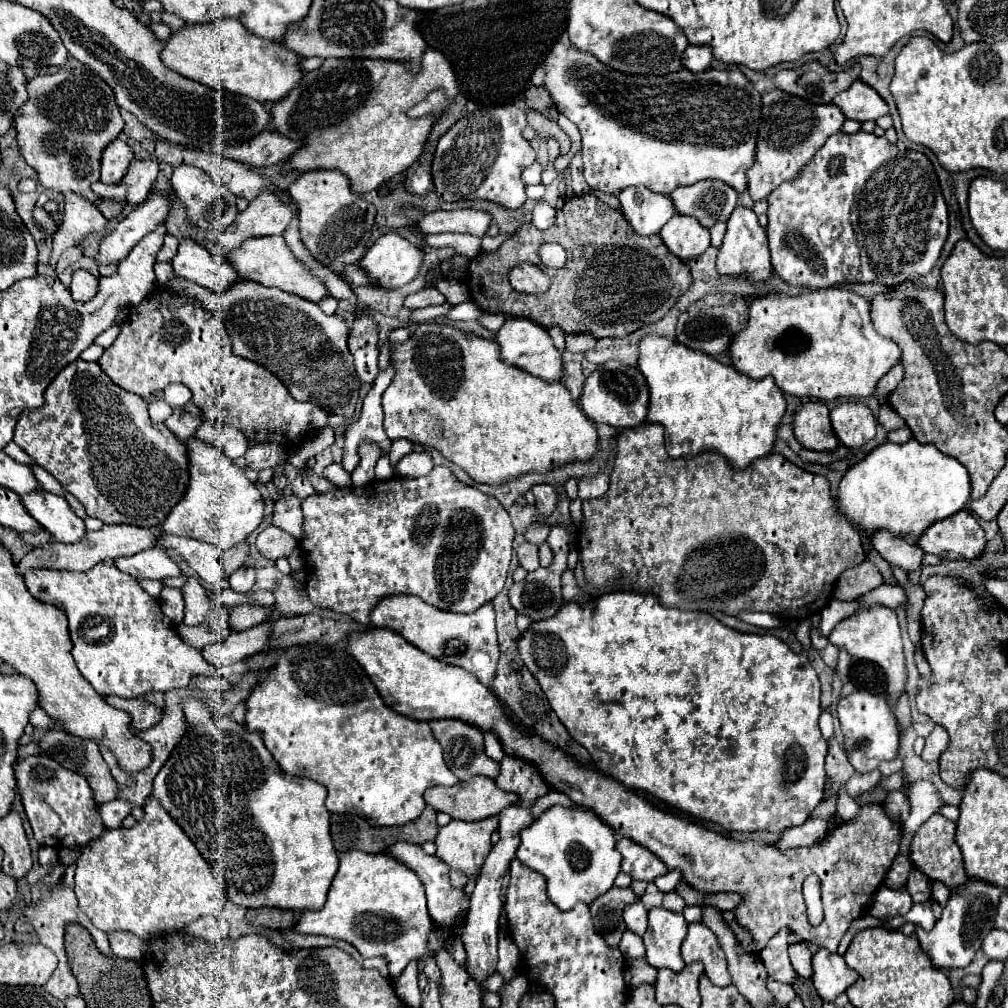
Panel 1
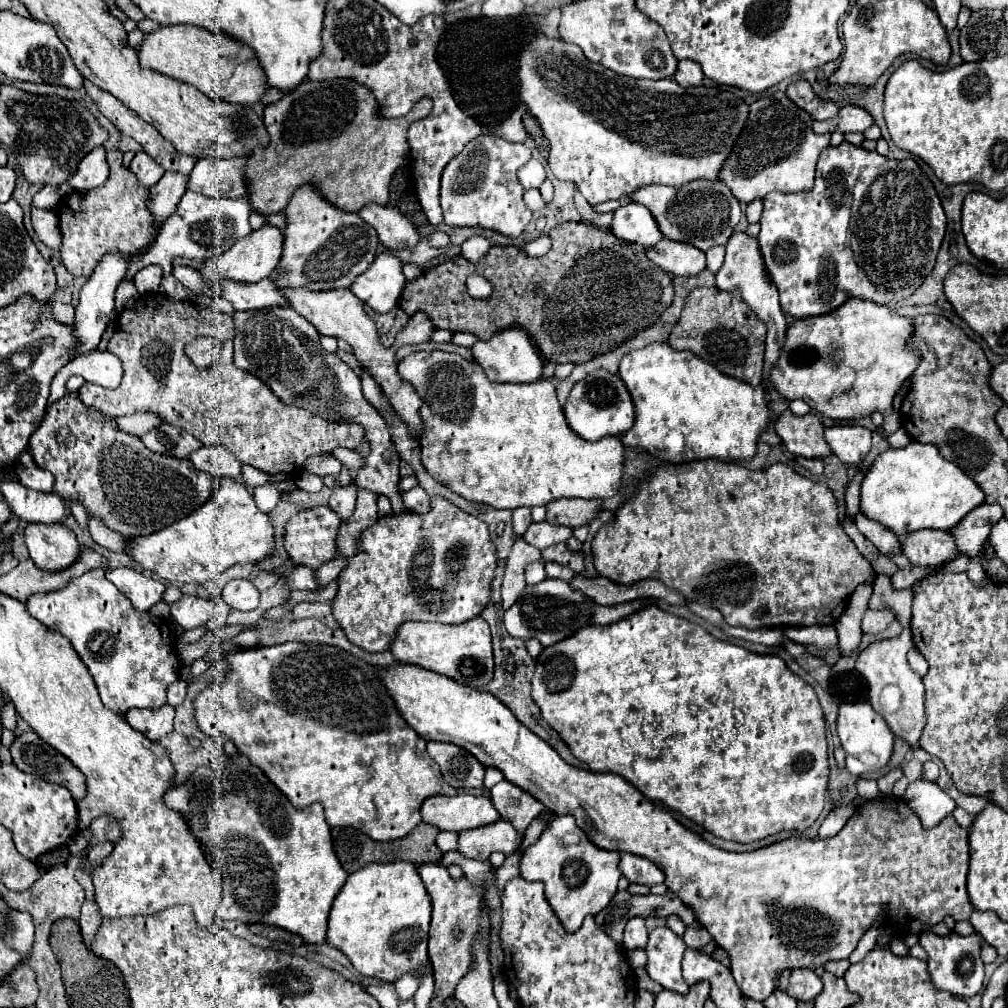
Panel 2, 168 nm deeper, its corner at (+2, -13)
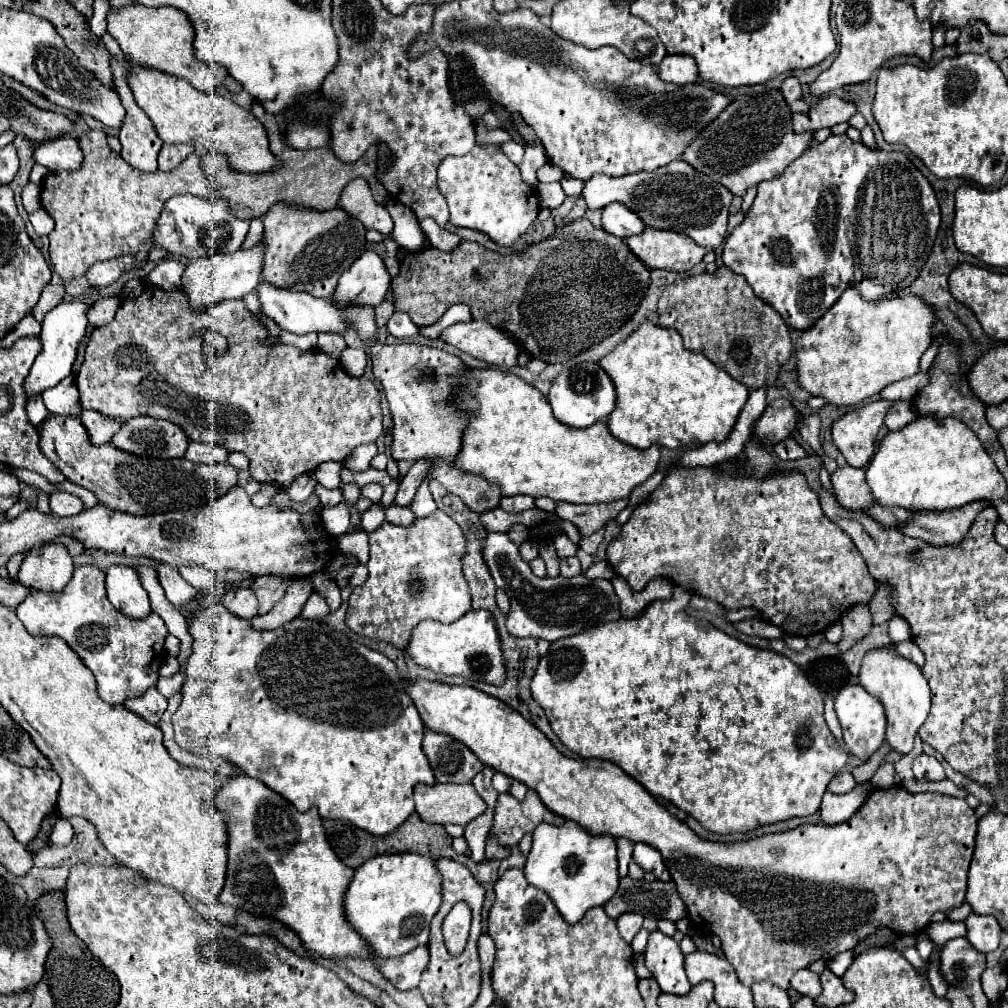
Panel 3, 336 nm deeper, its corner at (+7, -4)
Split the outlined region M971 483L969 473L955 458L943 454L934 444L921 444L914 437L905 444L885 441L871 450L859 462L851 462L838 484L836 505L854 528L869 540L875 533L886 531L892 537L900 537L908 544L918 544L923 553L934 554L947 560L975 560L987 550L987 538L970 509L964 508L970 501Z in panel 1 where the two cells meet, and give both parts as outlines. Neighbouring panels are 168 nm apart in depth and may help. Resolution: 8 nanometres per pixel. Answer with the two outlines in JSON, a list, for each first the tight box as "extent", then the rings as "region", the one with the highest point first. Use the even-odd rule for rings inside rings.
[{"extent":[836,437,971,545],"region":[[[912,437],[905,444],[885,441],[861,461],[851,462],[838,484],[836,505],[839,514],[869,540],[874,539],[875,533],[886,531],[891,533],[892,537],[900,537],[908,544],[915,545],[925,530],[930,529],[935,522],[950,518],[962,510],[970,501],[970,495],[971,483],[967,469],[955,458],[943,454],[934,444],[921,444]]]},{"extent":[917,509,987,560],"region":[[[970,509],[937,521],[925,530],[917,544],[923,553],[947,560],[975,560],[987,550],[987,538]]]}]

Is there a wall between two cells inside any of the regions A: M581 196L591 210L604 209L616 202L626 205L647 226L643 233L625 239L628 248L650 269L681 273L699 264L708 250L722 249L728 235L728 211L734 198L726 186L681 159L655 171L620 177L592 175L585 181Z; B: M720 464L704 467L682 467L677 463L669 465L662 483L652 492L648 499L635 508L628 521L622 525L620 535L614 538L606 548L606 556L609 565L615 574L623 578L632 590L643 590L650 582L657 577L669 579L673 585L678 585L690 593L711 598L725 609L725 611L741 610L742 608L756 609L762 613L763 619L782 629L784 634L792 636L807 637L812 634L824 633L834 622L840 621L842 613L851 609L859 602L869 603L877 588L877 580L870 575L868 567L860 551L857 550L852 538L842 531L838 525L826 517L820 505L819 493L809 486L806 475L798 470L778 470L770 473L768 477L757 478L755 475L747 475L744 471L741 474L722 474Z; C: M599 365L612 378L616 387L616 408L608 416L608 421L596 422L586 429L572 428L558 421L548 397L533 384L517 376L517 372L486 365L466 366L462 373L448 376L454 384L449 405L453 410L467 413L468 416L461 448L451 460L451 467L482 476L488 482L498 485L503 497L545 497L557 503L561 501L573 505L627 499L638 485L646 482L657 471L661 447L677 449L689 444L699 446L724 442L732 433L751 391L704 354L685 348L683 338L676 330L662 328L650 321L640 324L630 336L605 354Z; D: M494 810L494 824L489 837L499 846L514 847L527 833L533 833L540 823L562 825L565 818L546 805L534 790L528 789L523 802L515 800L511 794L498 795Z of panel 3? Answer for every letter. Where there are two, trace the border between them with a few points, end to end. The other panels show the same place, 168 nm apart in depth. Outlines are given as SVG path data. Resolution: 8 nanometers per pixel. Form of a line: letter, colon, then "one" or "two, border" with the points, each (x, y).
A: two, border (647, 227), (671, 229), (684, 233), (699, 245), (708, 249)
B: one
C: two, border (607, 421), (609, 431), (629, 445), (646, 449), (656, 443), (660, 447)
D: one

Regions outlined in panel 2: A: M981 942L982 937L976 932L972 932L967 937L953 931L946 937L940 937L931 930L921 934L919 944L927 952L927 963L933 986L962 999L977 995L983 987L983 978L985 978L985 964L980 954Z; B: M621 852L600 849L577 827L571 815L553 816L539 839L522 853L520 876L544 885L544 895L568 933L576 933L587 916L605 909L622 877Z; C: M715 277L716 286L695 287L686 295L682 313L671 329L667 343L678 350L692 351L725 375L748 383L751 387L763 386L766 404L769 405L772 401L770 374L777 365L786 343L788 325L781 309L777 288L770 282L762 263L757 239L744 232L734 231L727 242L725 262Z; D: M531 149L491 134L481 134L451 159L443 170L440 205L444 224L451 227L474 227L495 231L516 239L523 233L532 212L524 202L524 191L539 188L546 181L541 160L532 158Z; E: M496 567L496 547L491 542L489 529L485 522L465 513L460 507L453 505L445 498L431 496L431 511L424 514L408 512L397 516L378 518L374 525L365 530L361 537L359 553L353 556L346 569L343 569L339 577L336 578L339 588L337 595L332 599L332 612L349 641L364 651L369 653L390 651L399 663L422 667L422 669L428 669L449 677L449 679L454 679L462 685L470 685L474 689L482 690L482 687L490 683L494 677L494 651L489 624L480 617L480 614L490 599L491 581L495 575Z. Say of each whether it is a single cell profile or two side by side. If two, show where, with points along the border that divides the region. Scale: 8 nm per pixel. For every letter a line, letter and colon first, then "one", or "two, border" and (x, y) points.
A: one
B: one
C: two, border (716, 286), (729, 291), (737, 289), (744, 302), (766, 327), (761, 373), (762, 385)
D: two, border (532, 158), (516, 172), (518, 180), (526, 189)
E: two, border (479, 616), (473, 616), (460, 623), (408, 620), (397, 630), (390, 650)

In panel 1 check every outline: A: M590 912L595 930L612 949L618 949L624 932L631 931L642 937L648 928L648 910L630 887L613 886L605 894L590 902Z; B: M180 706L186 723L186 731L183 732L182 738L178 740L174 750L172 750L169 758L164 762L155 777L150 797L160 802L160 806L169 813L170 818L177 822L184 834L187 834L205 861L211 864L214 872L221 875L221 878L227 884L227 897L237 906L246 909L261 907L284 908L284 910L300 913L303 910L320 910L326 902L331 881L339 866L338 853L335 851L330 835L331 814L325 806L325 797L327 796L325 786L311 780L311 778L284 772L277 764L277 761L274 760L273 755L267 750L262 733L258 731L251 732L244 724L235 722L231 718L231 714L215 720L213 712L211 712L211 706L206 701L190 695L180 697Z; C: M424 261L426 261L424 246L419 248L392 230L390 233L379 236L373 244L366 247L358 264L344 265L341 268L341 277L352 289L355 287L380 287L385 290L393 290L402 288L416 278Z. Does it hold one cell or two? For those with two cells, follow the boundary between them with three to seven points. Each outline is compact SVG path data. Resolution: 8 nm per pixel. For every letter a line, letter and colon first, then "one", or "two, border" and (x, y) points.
A: two, border (638, 900), (628, 903), (621, 910), (626, 930)
B: one
C: two, border (358, 264), (370, 275), (378, 286)

